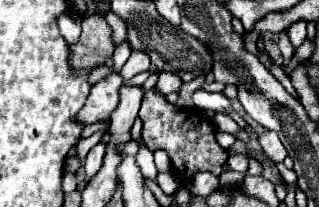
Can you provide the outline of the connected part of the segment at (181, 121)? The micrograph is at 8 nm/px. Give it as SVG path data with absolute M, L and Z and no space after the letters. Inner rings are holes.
M155 89L147 91L141 103L139 117L143 121L143 139L151 151L165 149L171 157L175 175L181 183L189 183L197 171L209 171L213 175L221 175L223 163L227 161L227 151L215 141L215 127L209 119L205 119L197 109L179 111L175 105L167 103L167 99Z

